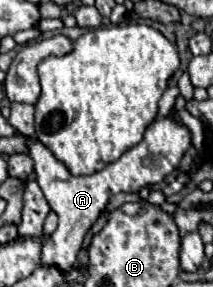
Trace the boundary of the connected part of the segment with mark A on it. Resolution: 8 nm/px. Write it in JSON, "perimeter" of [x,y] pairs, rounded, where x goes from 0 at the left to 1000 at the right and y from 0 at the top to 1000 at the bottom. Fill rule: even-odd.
{"perimeter":[[[812,404],[737,411],[681,460],[681,481],[634,516],[596,523],[549,564],[502,571],[484,592],[427,606],[427,613],[343,613],[324,592],[183,495],[155,488],[136,502],[136,537],[164,564],[164,606],[174,634],[239,718],[239,732],[277,753],[277,787],[239,815],[230,843],[202,850],[202,892],[192,920],[249,920],[286,941],[333,934],[333,920],[362,913],[362,885],[380,871],[390,829],[418,808],[418,794],[455,774],[484,725],[502,725],[512,697],[559,669],[624,669],[643,676],[681,648],[718,648],[765,634],[812,592],[840,585],[850,551],[897,516],[897,453],[831,425]]]}

